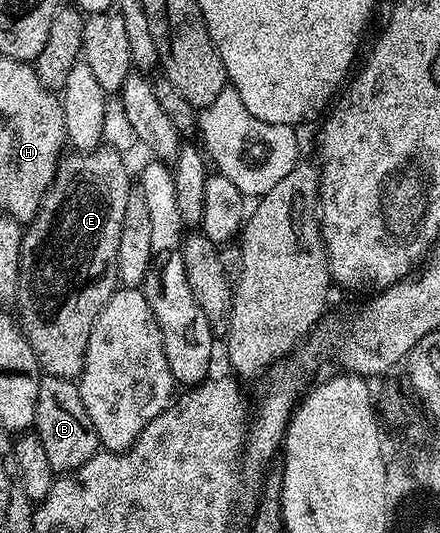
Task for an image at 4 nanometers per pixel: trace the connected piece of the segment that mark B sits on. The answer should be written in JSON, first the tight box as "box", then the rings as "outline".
{"box":[33,374,100,475],"outline":[[[51,374],[39,377],[33,429],[44,444],[55,475],[70,474],[76,468],[88,464],[88,460],[92,460],[92,456],[99,453],[100,443],[96,428],[92,424],[92,416],[88,416],[88,408],[84,408],[77,381],[57,378]]]}

